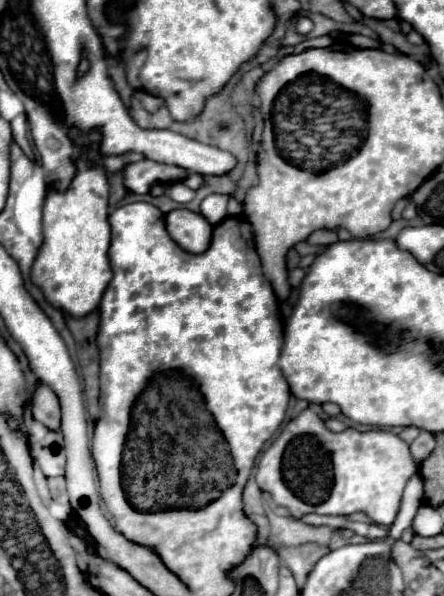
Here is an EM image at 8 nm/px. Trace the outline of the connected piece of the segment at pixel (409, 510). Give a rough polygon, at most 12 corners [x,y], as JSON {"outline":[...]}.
{"outline":[[413,475],[387,539],[399,539],[411,527],[423,503],[423,479]]}

